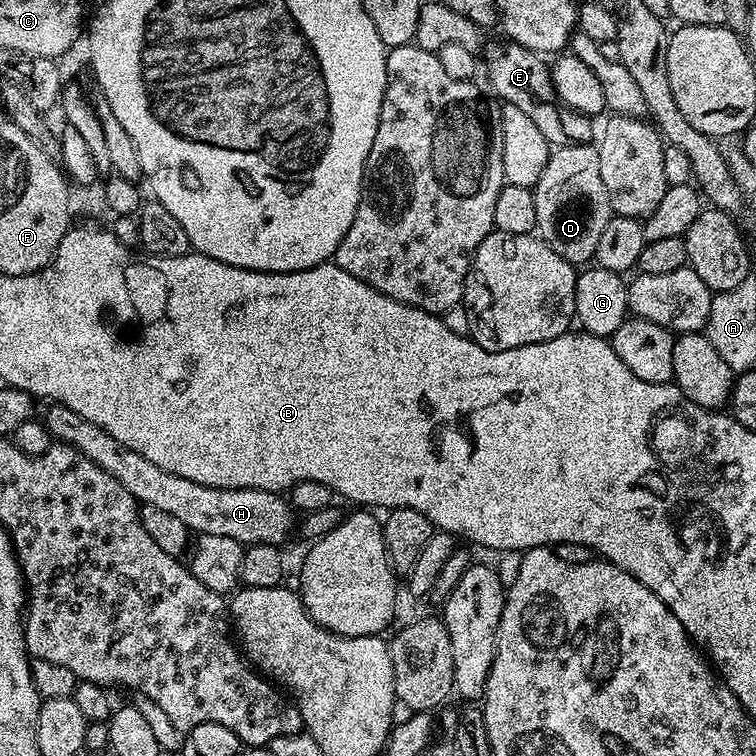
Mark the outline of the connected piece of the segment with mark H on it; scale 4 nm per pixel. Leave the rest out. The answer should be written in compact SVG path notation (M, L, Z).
M49 403L42 415L42 422L48 428L53 441L61 444L73 444L86 458L90 458L106 474L114 474L126 490L140 504L158 506L162 514L174 514L178 522L188 527L192 534L219 534L221 538L234 538L234 542L251 546L254 544L283 545L283 540L292 532L292 516L294 509L283 495L254 490L253 488L211 488L190 482L190 478L178 478L178 474L170 474L162 470L162 466L154 466L142 454L134 454L134 450L124 448L118 438L110 438L104 428L86 422L74 410L65 404Z

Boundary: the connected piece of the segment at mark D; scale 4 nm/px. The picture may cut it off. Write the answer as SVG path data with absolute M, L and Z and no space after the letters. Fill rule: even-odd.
M595 143L562 144L549 151L546 170L542 170L542 178L538 178L534 189L534 210L540 239L558 255L574 266L587 265L595 257L600 235L614 215L610 194L606 194L606 185L602 182Z

